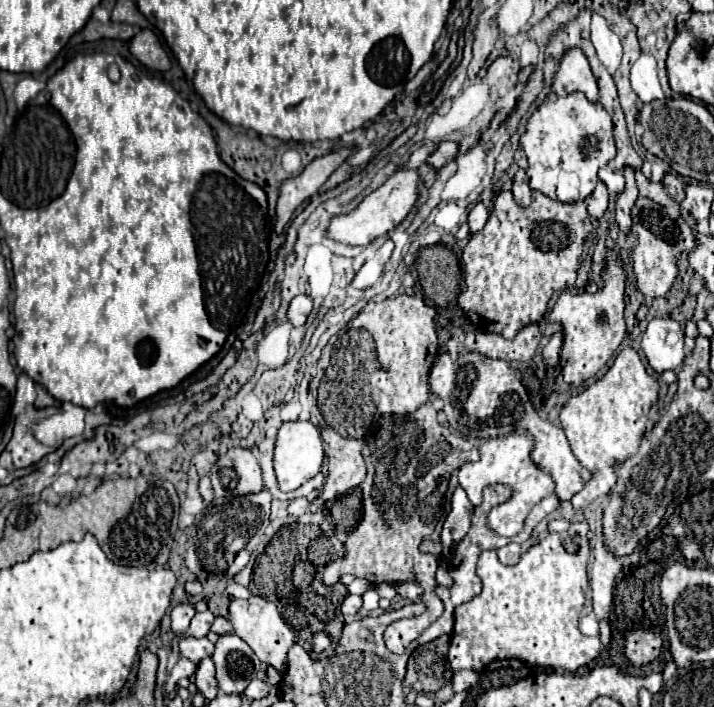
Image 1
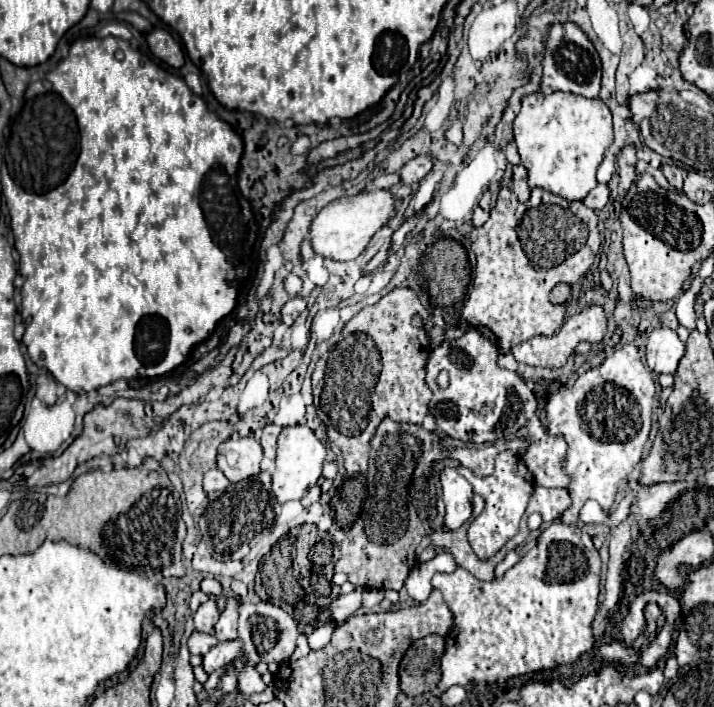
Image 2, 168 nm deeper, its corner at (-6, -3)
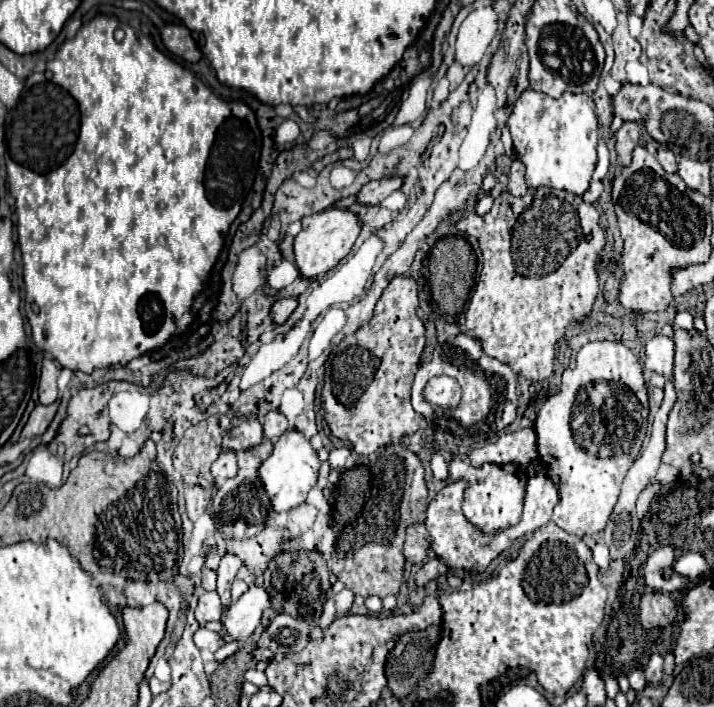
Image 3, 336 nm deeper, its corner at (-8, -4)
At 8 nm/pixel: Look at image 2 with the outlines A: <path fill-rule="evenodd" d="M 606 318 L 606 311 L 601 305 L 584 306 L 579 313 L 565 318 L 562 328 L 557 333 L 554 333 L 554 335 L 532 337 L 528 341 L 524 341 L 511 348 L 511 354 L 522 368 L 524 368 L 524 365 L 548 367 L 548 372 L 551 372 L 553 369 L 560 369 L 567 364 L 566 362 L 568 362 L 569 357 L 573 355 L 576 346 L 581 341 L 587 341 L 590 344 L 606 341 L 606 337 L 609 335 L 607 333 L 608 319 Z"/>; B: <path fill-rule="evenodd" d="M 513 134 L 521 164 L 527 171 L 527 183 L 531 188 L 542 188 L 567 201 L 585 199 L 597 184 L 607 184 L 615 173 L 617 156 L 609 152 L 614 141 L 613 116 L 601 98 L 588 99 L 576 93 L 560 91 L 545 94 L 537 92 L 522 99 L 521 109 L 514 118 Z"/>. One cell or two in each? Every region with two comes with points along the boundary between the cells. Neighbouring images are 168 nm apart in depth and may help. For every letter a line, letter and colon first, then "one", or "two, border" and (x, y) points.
A: one
B: two, border (607, 150), (596, 170), (597, 183)

